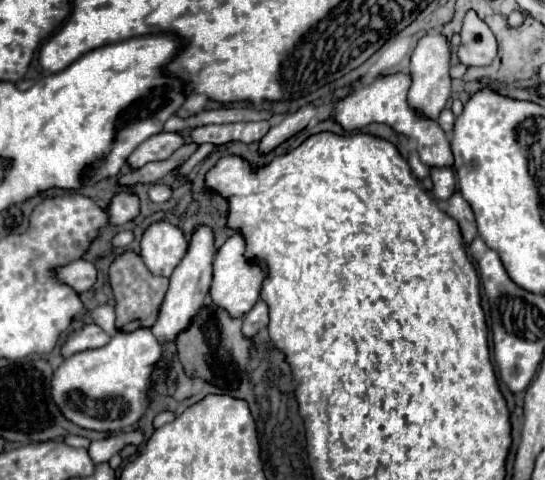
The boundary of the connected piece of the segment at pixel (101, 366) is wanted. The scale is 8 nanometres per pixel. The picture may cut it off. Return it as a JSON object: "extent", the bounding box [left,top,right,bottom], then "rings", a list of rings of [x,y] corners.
{"extent":[51,328,161,432],"rings":[[[149,328],[135,332],[117,332],[103,348],[77,352],[63,360],[53,372],[51,398],[61,414],[73,424],[97,432],[113,432],[135,424],[147,410],[149,398],[155,392],[151,384],[151,368],[159,362],[161,348]]]}

